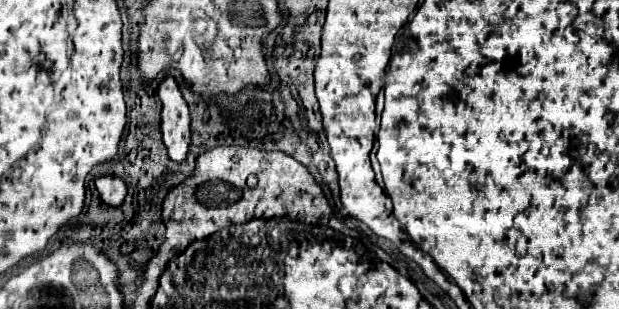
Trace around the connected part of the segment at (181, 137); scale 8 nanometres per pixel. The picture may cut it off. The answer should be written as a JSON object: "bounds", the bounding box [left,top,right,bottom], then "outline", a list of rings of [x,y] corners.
{"bounds":[157,76,191,162],"outline":[[[173,76],[161,80],[157,88],[157,96],[163,104],[161,132],[163,132],[163,142],[167,146],[169,158],[175,162],[183,162],[187,154],[187,146],[191,142],[191,130],[189,130],[191,118],[189,118],[187,102]]]}

